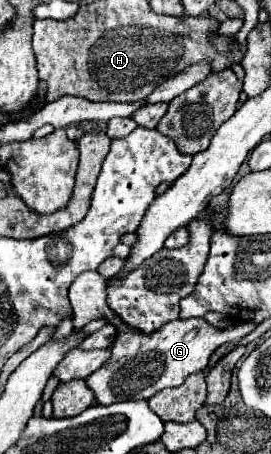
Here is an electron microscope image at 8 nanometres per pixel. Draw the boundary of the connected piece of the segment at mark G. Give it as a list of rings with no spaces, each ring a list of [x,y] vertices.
[[[178,318],[168,324],[162,324],[162,328],[158,328],[154,334],[132,330],[126,336],[118,338],[116,332],[116,340],[108,348],[112,356],[86,378],[88,388],[94,392],[96,402],[102,406],[122,400],[148,400],[164,388],[184,384],[190,374],[202,372],[218,346],[226,342],[236,342],[242,336],[250,334],[254,328],[254,324],[236,322],[230,328],[218,330],[210,326],[204,318]]]

